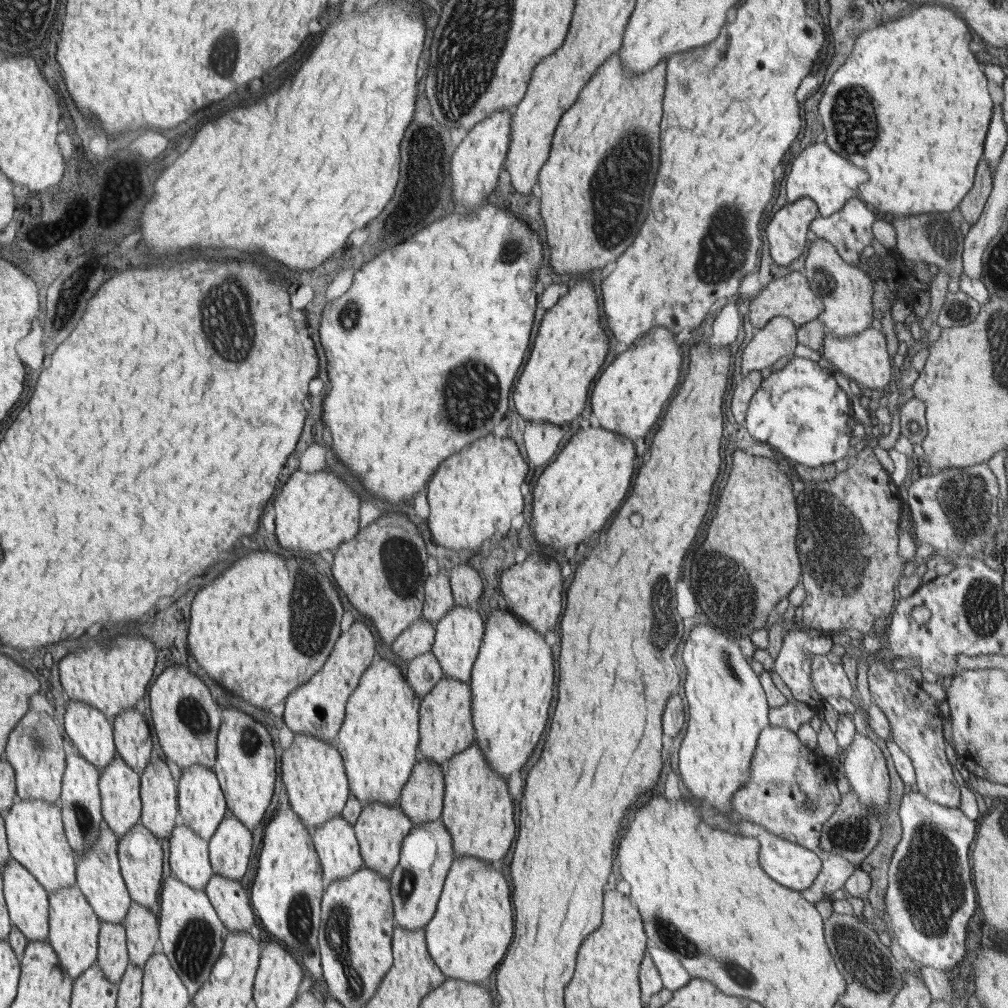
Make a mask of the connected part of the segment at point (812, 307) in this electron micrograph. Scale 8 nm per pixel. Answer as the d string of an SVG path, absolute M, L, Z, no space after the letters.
M794 271L788 276L768 280L766 288L760 292L750 303L750 322L757 329L764 328L769 320L774 317L786 317L792 320L796 328L805 322L810 322L818 318L824 310L823 299L821 299L812 289L808 279L800 272Z

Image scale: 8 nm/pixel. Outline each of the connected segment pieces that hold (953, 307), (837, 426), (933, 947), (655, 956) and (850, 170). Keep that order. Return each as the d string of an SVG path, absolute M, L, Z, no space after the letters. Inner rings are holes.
M958 291L954 294L948 292L938 315L937 324L941 329L966 326L977 317L980 307L979 302L970 298L965 292Z
M792 355L782 361L776 370L762 380L760 389L751 399L744 427L756 441L767 442L772 449L804 466L830 464L846 456L850 449L848 420L852 410L846 392L838 386L832 373L819 366L816 361Z
M920 791L904 794L899 815L903 831L888 869L888 888L884 895L887 908L883 917L874 913L874 925L871 929L874 932L890 932L912 960L944 971L946 968L953 968L964 958L966 927L977 908L968 852L977 834L978 821L969 819L959 808L942 806L928 800Z
M649 945L647 953L651 956L658 969L663 988L674 993L676 990L688 985L688 982L691 982L690 973L671 952Z
M810 144L802 150L802 154L792 162L790 174L786 176L786 190L788 203L802 198L810 198L818 205L820 216L827 218L840 210L850 198L857 197L859 186L868 180L868 174L848 162L846 158L838 156L836 152L828 150L828 144Z

